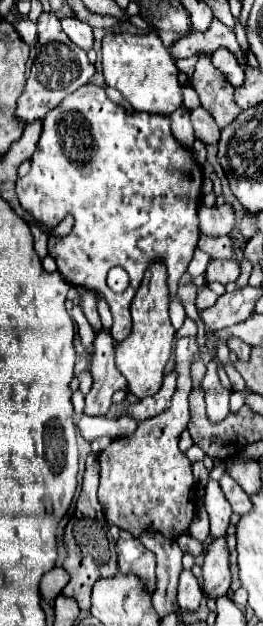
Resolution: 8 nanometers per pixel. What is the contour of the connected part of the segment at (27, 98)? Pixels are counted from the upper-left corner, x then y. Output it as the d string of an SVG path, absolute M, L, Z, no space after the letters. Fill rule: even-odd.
M53 18L37 20L37 44L33 48L33 60L29 78L25 84L25 92L17 100L17 116L23 122L33 122L37 118L45 118L49 110L53 110L67 94L85 86L95 74L95 66L89 62L85 50L77 48L61 30L59 22Z

